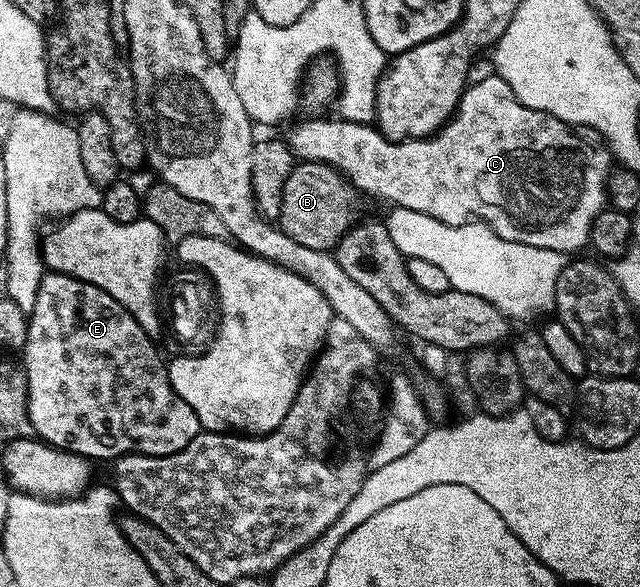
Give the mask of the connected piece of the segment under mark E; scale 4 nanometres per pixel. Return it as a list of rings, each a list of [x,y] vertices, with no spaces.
[[[46,272],[39,283],[33,312],[27,317],[23,346],[23,354],[25,353],[23,366],[28,385],[27,421],[30,426],[33,424],[34,431],[32,430],[32,432],[46,445],[54,445],[57,449],[67,449],[71,453],[78,453],[81,457],[90,458],[94,462],[109,460],[112,462],[118,457],[124,457],[131,453],[142,453],[148,457],[166,457],[172,453],[183,451],[183,447],[187,447],[187,443],[191,443],[191,439],[195,439],[198,433],[202,432],[202,427],[195,411],[191,411],[191,407],[187,407],[187,403],[183,403],[183,399],[179,399],[179,395],[171,387],[166,362],[164,360],[161,362],[161,357],[157,354],[157,349],[153,344],[155,344],[154,338],[146,335],[143,327],[139,327],[137,320],[114,297],[107,295],[107,291],[86,281],[69,277],[65,273]]]

